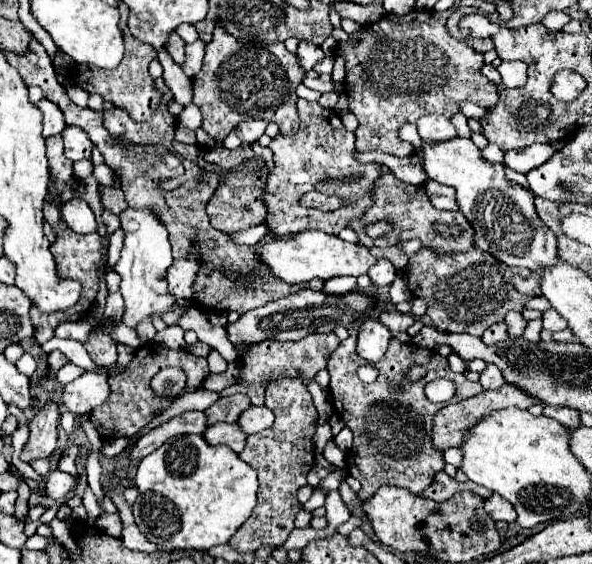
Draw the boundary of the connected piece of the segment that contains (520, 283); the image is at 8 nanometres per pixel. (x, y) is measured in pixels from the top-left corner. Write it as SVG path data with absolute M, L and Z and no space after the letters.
M531 272L529 278L517 276L511 284L515 284L515 290L523 296L541 296L541 272Z

